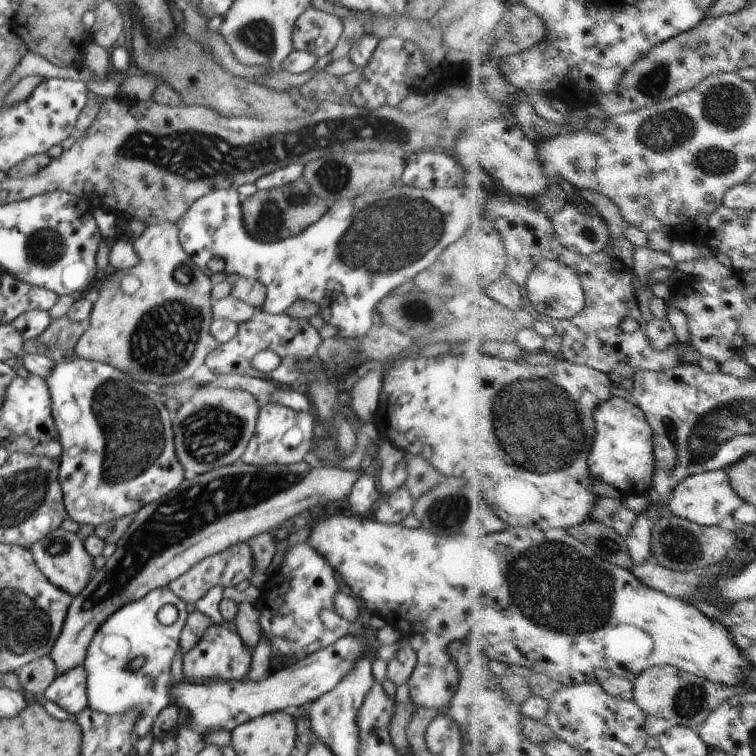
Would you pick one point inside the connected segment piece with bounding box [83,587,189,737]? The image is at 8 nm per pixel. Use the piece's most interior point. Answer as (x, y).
(134, 631)

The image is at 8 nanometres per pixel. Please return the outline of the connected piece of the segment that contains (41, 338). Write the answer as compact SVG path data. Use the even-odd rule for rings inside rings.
M66 315L53 319L42 334L23 343L23 351L40 353L54 362L73 358L74 348L81 338L83 328L84 323L72 320Z

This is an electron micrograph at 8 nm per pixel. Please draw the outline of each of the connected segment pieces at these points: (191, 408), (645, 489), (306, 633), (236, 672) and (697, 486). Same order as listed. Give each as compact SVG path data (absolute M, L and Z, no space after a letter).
M202 387L188 402L184 402L178 408L176 415L172 417L172 424L176 457L186 473L185 477L192 479L206 472L226 466L226 464L234 464L242 456L244 448L246 448L250 438L254 435L259 408L260 406L252 394L242 390L223 388Z
M610 398L597 411L597 434L589 459L594 478L616 488L623 497L649 495L657 474L657 452L652 424L635 402Z
M308 540L288 546L282 564L266 576L257 602L259 626L271 647L270 662L276 656L282 656L285 663L274 669L270 664L271 671L295 664L348 635L350 622L335 612L333 604L340 588L336 572Z
M224 621L220 625L211 624L198 645L183 656L184 678L192 676L225 681L242 680L249 671L251 657L252 651L245 648L245 644L237 634L234 622Z
M729 468L699 473L688 478L678 486L673 500L670 502L669 512L703 526L722 524L728 516L736 514L746 502L733 488L730 474L731 469Z

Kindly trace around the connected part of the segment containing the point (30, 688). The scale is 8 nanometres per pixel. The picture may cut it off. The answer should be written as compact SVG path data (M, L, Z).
M48 655L26 664L18 674L23 692L30 699L40 696L57 678L56 672Z

